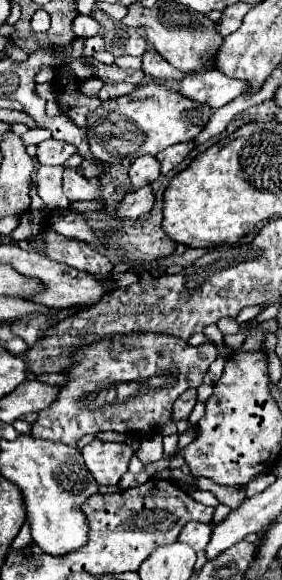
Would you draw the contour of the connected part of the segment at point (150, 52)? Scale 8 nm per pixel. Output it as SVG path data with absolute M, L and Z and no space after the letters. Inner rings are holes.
M148 48L142 56L142 70L148 76L160 78L160 80L182 80L184 76L170 66L162 56L158 56L158 52L154 52L154 48Z

